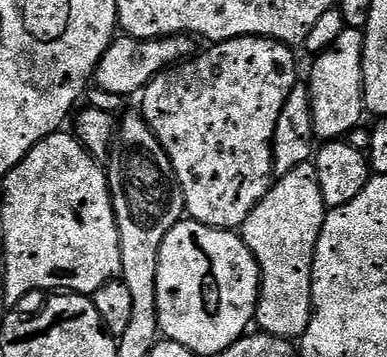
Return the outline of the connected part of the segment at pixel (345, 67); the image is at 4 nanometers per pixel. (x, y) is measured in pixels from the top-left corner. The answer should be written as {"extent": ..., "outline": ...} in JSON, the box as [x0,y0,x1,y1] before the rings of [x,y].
{"extent":[306,26,364,140],"outline":[[[345,26],[342,34],[325,52],[319,53],[312,64],[312,77],[306,81],[308,97],[312,103],[312,125],[316,140],[338,140],[348,132],[361,127],[364,107],[364,34],[359,28]]]}

